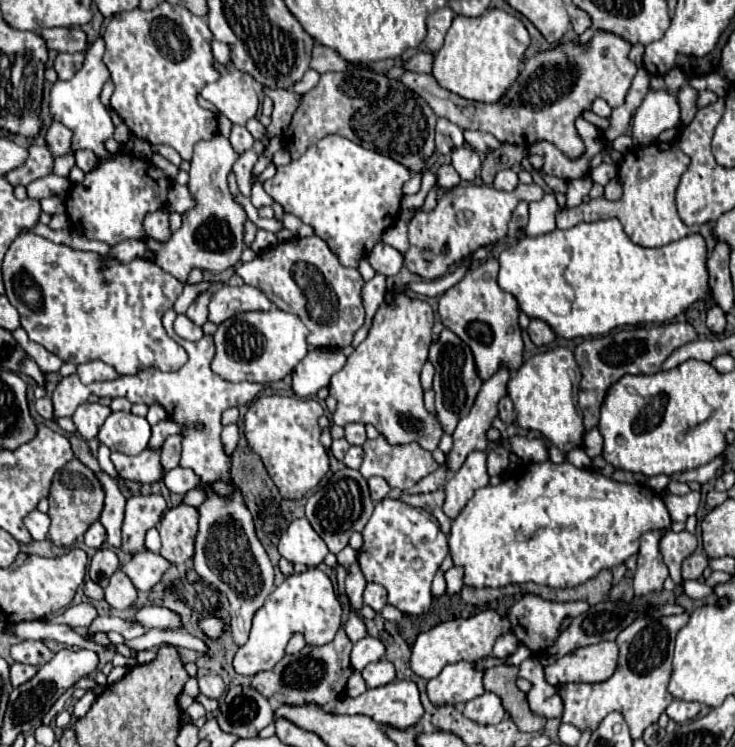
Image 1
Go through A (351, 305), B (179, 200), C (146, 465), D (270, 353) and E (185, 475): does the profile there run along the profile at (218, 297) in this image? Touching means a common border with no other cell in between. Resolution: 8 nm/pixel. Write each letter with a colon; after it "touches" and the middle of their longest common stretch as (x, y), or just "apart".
A: touches (254, 287)
B: apart
C: apart
D: touches (246, 311)
E: apart

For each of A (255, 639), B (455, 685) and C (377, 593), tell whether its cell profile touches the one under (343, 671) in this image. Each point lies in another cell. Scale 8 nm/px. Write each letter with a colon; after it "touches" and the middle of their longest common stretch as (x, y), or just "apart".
A: touches (325, 643)
B: apart
C: apart

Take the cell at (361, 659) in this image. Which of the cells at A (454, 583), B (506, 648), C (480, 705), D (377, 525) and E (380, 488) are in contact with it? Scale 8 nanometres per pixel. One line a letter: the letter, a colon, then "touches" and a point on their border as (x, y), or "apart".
A: apart
B: apart
C: apart
D: apart
E: apart

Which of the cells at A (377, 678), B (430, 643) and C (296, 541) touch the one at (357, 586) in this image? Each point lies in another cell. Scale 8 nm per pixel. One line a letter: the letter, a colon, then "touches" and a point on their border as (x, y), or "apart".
A: apart
B: apart
C: apart

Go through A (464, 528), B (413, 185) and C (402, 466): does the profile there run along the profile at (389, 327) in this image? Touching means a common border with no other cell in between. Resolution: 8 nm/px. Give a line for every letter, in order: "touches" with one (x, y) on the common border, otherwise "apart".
A: apart
B: apart
C: touches (405, 443)

